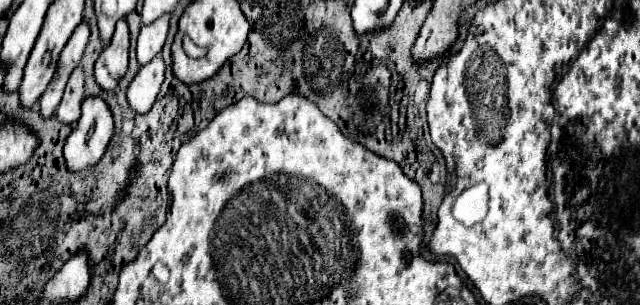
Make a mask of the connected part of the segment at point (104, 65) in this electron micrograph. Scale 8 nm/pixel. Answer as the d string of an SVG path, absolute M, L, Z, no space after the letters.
M120 19L112 37L112 45L100 53L94 65L94 79L104 91L114 91L118 81L124 77L128 69L128 47L128 23Z

